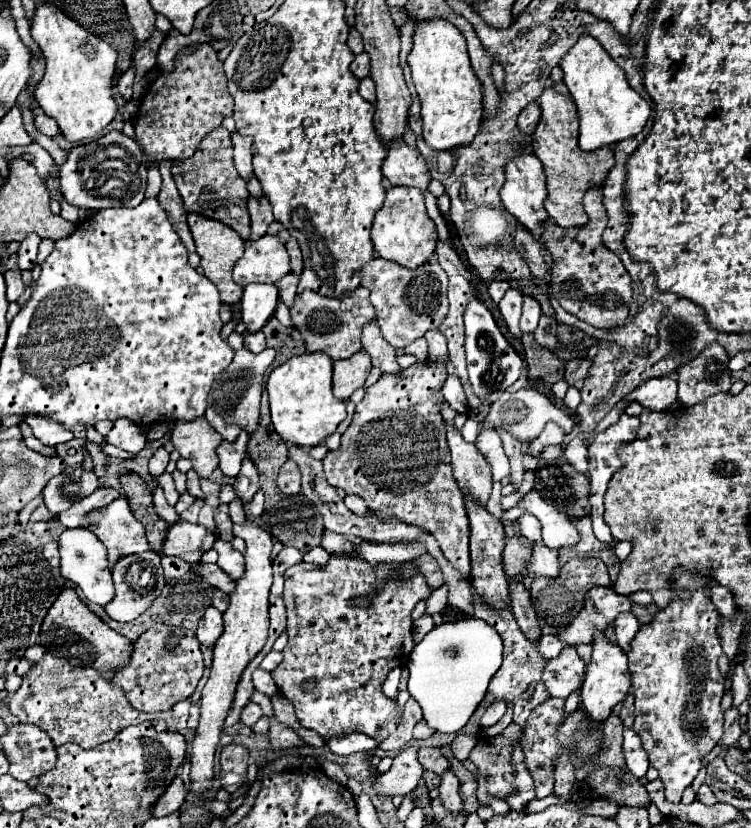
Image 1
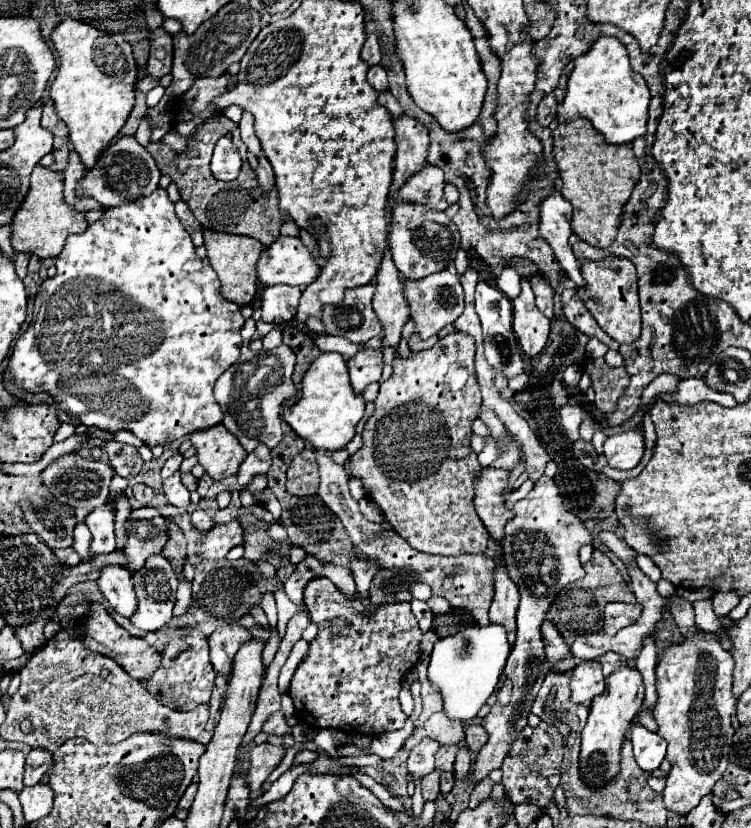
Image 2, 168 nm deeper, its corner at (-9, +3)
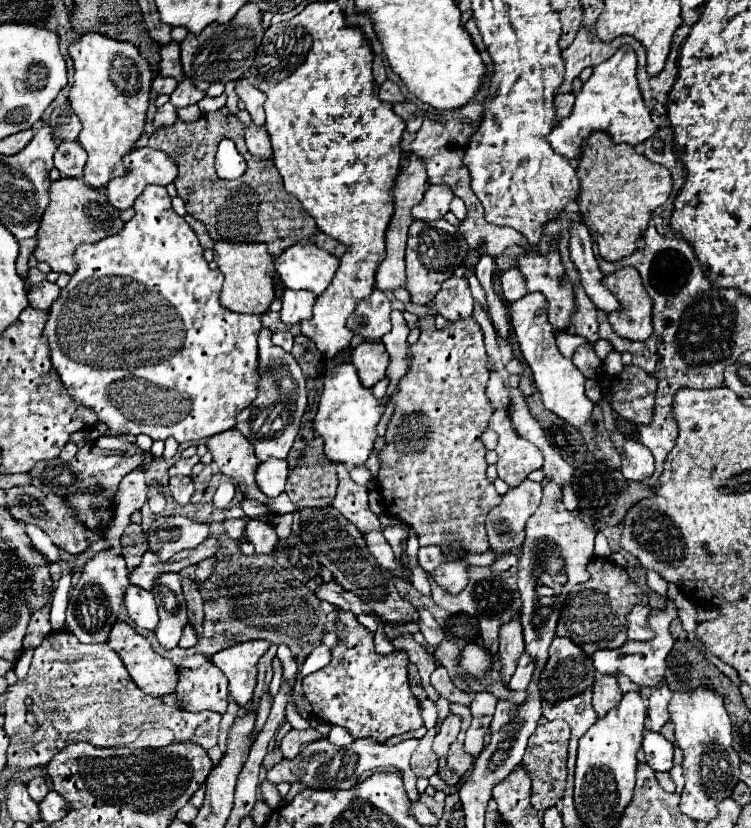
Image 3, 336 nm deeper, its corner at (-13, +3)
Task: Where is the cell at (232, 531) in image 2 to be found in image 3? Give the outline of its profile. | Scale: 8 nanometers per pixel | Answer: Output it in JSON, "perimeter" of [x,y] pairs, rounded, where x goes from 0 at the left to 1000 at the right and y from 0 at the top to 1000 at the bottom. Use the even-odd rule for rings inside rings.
{"perimeter":[[[330,628],[325,650],[338,657],[341,667],[346,669],[365,669],[365,662],[370,657],[370,647],[360,633],[352,628]]]}

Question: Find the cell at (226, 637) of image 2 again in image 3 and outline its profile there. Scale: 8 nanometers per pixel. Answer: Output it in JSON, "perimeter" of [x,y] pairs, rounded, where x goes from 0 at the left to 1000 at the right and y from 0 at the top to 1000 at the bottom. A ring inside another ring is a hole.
{"perimeter":[[[357,773],[312,778],[282,792],[282,800],[304,816],[306,841],[317,853],[330,853],[344,819],[344,797],[360,783]]]}

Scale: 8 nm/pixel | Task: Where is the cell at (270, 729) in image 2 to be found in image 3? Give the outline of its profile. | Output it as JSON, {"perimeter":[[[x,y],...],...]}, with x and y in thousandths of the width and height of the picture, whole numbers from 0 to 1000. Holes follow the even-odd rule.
{"perimeter":[[[410,879],[410,882],[386,882],[378,889],[375,901],[373,901],[375,913],[378,915],[391,915],[391,913],[397,913],[397,906],[402,901],[407,901],[407,899],[413,899],[413,896],[418,896],[423,891],[426,891],[426,886],[421,882],[415,882],[415,879]]]}

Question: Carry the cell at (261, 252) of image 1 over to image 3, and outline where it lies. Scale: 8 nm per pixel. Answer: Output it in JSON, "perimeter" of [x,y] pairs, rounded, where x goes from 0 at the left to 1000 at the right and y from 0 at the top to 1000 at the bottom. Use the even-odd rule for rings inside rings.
{"perimeter":[[[397,292],[375,304],[365,319],[381,348],[429,355],[442,341],[453,314],[415,292]]]}

